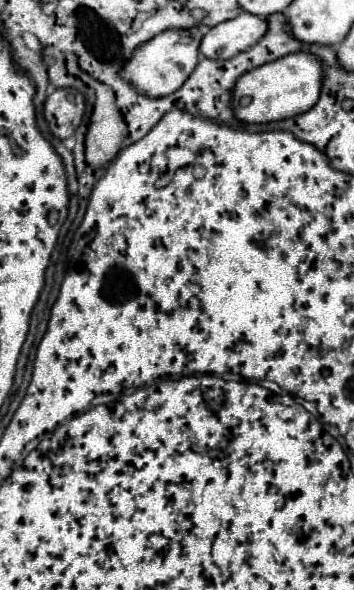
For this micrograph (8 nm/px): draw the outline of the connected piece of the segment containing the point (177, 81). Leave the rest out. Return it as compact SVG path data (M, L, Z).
M199 26L165 30L165 32L157 34L155 38L151 38L149 42L145 42L143 46L139 46L133 52L133 58L121 70L121 74L141 94L147 94L151 98L167 96L167 94L175 92L189 78L189 74L195 70L195 66L199 62L199 44L201 44L201 38L203 38L203 32L201 32Z

